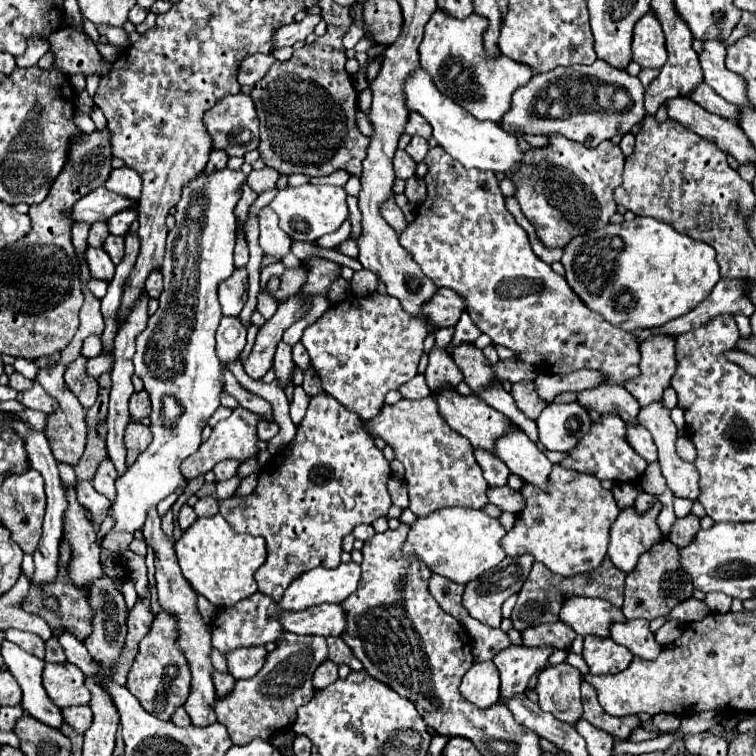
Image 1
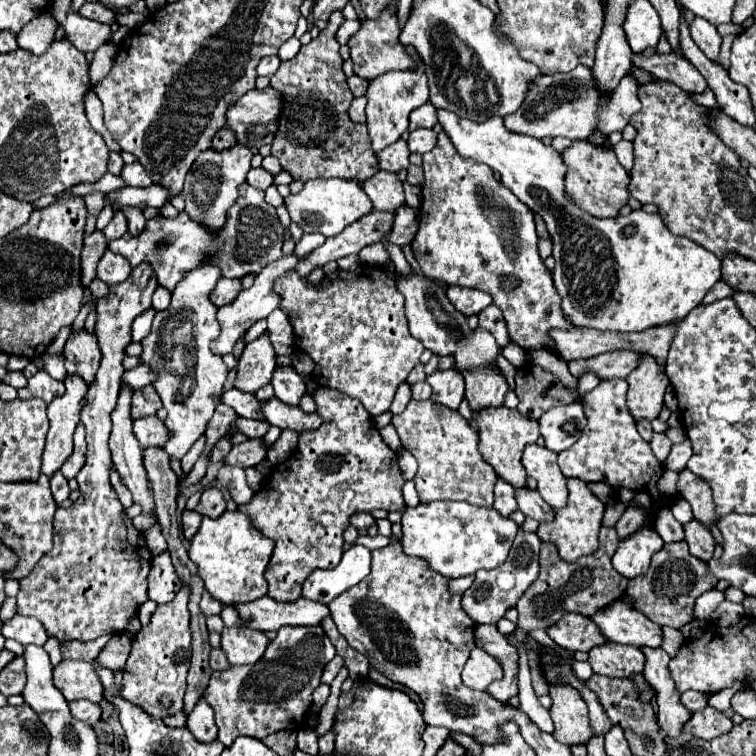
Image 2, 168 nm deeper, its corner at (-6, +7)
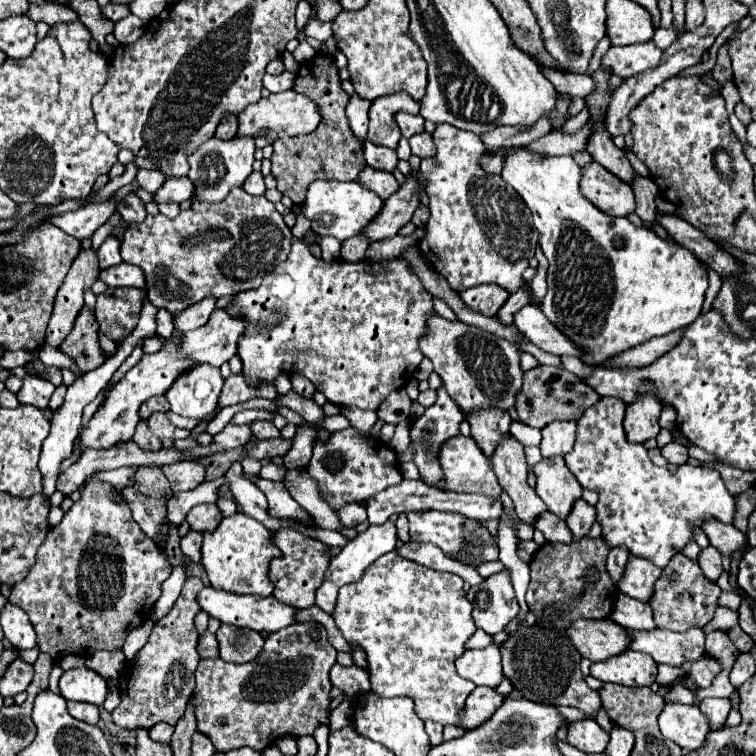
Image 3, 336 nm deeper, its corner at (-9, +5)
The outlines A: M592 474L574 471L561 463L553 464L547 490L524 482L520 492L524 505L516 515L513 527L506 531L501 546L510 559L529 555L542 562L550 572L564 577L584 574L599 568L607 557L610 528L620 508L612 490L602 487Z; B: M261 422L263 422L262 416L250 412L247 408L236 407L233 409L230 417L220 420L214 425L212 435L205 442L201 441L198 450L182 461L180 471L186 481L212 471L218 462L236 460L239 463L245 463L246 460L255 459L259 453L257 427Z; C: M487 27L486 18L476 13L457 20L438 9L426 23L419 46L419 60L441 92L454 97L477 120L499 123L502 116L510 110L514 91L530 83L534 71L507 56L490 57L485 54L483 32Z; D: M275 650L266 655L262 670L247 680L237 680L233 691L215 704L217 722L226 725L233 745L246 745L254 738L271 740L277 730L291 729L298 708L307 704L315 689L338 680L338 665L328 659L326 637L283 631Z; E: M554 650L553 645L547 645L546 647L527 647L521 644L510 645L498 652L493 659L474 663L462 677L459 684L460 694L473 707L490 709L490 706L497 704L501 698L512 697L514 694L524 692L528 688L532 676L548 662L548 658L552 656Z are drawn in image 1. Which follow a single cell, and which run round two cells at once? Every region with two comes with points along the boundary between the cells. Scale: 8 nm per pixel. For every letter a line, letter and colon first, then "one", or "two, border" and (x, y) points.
A: one
B: one
C: one
D: two, border (327, 659), (311, 675), (311, 683), (315, 688)
E: two, border (493, 659), (500, 680), (500, 698)

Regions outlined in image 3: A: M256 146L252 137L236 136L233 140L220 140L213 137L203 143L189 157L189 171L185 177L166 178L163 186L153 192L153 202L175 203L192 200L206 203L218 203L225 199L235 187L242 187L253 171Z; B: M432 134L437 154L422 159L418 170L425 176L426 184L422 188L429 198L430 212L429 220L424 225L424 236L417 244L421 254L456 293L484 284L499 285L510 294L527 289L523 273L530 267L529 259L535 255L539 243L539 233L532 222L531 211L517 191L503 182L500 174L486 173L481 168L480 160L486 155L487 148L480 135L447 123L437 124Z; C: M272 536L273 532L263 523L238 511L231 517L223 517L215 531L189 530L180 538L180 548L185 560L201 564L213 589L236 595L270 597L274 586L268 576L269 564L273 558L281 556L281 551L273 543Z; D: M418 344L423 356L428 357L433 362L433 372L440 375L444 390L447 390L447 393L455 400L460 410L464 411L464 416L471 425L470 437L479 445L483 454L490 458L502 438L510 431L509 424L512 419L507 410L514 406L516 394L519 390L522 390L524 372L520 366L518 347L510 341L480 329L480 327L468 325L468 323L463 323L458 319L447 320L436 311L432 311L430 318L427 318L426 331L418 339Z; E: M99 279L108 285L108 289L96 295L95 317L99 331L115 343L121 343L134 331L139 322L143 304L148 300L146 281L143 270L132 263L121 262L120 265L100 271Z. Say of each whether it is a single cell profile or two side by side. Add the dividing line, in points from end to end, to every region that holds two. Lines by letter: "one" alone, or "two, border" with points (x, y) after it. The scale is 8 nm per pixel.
A: two, border (185, 176), (193, 184), (192, 199)
B: one
C: two, border (203, 532), (201, 547), (199, 562)
D: two, border (506, 410), (480, 408), (468, 413), (465, 417)
E: two, border (108, 288), (119, 286), (145, 288)

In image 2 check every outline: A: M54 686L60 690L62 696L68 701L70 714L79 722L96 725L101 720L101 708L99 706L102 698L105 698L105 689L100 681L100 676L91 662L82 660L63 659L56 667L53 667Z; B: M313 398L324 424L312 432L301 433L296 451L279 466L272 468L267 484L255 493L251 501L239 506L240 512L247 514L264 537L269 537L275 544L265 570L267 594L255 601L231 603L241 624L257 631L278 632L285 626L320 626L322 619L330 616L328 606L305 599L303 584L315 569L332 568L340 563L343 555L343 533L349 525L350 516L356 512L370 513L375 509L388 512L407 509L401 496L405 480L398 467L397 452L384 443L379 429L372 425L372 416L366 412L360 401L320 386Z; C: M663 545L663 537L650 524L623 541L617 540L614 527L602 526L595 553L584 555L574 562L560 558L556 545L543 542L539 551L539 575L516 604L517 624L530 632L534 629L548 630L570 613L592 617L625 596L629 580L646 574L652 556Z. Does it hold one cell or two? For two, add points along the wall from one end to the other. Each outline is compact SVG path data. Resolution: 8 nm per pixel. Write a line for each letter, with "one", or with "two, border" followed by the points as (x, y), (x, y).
A: two, border (68, 702), (84, 698), (98, 704)
B: two, border (267, 593), (275, 600), (284, 602), (298, 600), (302, 595)
C: two, border (619, 541), (611, 557), (611, 562), (615, 569), (628, 580)

